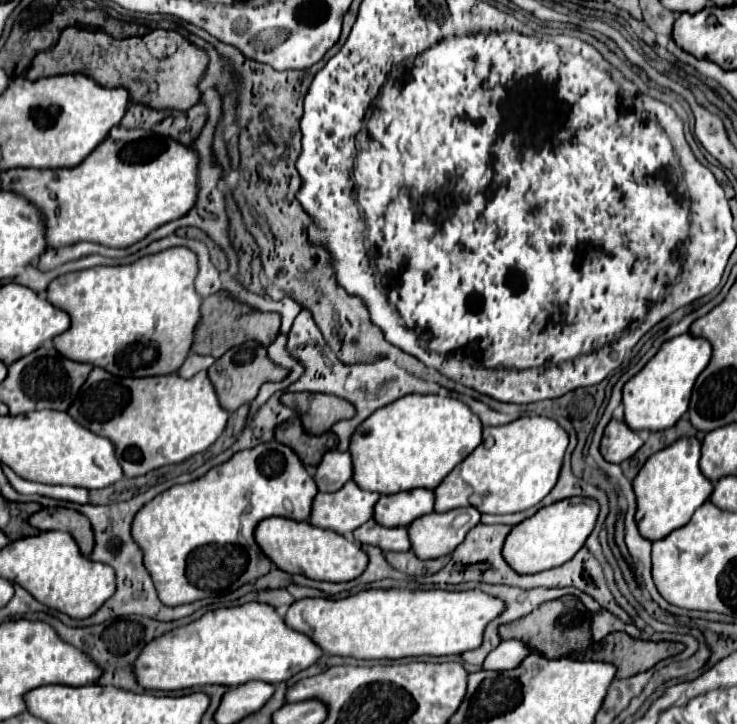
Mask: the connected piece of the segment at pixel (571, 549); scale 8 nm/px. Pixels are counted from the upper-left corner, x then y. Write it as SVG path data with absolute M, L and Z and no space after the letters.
M570 497L552 503L550 507L542 507L536 515L512 527L510 535L506 537L502 555L508 565L522 575L560 567L562 563L570 561L580 547L584 547L588 535L594 531L598 513L600 505L596 499L590 497Z

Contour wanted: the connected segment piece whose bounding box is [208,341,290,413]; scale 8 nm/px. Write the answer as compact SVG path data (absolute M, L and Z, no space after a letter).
M246 341L230 351L226 351L210 369L208 369L208 375L210 375L210 381L218 393L218 399L220 399L220 405L226 409L226 411L236 411L240 405L244 403L250 403L260 387L266 383L266 381L282 381L290 371L276 365L270 357L268 357L268 351L264 345L258 345L256 341Z

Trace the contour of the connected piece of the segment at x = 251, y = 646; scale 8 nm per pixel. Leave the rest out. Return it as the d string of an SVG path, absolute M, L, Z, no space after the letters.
M246 603L208 611L198 621L148 643L136 661L136 677L142 687L160 691L198 685L238 687L254 679L276 685L308 669L322 655L324 651L314 641L308 641L308 637L302 637L302 633L290 629L272 605Z

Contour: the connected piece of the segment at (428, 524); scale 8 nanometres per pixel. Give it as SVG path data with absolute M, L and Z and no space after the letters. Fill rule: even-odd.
M474 507L466 509L454 509L448 513L428 513L426 517L420 517L420 521L410 523L408 533L412 541L412 551L420 559L436 559L442 555L450 555L466 537L474 525L480 523L480 511ZM468 513L470 521L456 529L452 527L452 521L460 515Z

